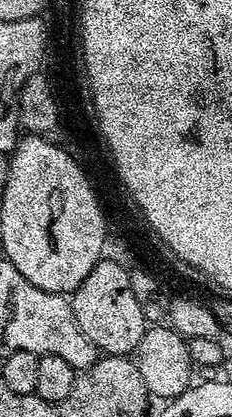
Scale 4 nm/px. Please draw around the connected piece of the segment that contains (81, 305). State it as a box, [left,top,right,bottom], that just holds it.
[71,258,147,356]

